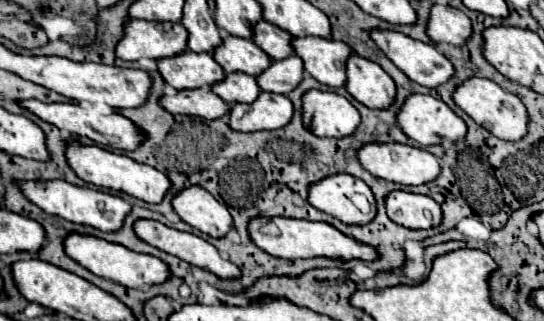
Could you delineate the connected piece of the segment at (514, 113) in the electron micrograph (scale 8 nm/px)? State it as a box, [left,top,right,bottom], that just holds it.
[454,78,528,140]

